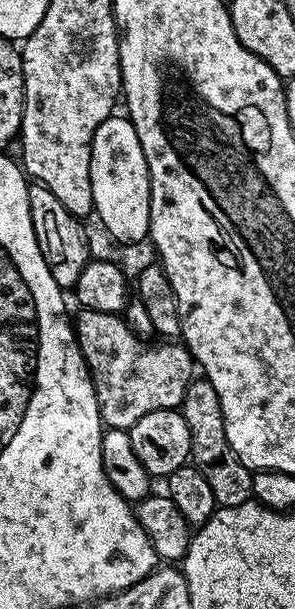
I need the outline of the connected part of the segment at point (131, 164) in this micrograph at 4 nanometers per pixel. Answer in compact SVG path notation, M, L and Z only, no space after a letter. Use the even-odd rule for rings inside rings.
M110 116L92 139L90 178L94 213L102 225L118 241L147 240L150 231L150 172L129 116Z

